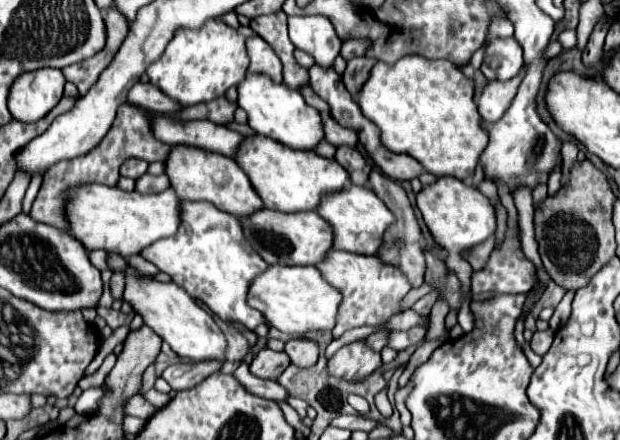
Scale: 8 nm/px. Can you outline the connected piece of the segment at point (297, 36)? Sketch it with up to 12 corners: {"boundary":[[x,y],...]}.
{"boundary":[[289,16],[289,38],[331,68],[341,40],[325,16]]}

